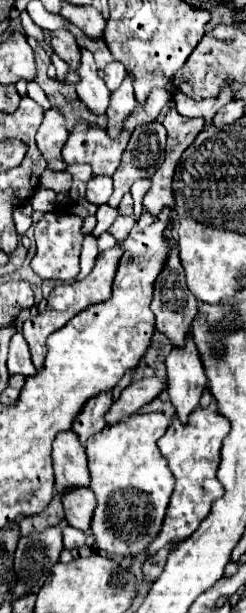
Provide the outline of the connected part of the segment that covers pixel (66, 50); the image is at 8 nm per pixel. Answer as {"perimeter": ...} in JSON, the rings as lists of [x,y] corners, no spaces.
{"perimeter":[[[55,30],[53,36],[51,36],[51,44],[55,48],[55,52],[59,54],[59,58],[63,58],[67,64],[69,64],[69,74],[67,74],[67,80],[69,82],[77,82],[77,64],[79,64],[79,46],[73,38],[71,32],[67,30]]]}

